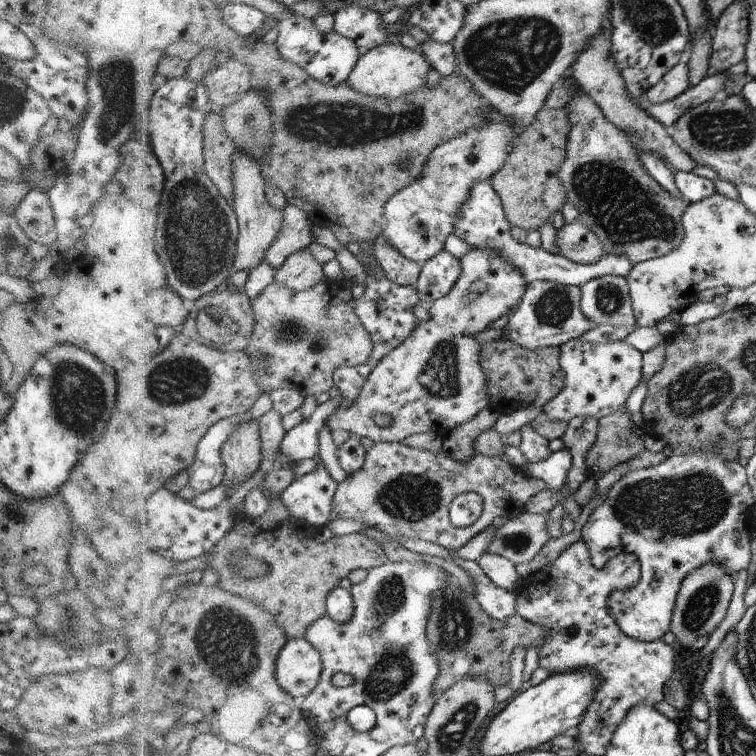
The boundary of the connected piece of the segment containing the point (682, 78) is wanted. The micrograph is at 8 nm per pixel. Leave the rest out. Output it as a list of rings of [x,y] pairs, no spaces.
[[[684,61],[682,64],[677,64],[656,87],[645,92],[644,98],[650,104],[669,103],[670,100],[677,99],[692,86],[689,66]]]

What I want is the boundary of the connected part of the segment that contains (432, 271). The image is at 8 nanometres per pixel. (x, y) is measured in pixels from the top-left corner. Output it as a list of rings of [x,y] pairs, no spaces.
[[[445,250],[421,265],[416,292],[423,305],[429,306],[435,300],[444,298],[461,278],[461,262],[453,253]]]

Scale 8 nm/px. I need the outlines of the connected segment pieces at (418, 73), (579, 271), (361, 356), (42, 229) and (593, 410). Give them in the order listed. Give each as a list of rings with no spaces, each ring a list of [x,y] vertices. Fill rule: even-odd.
[[[391,41],[370,52],[363,52],[347,83],[365,95],[396,100],[421,91],[426,86],[427,74],[432,68],[433,65],[422,52],[403,46],[398,41]]]
[[[489,181],[478,182],[470,192],[470,200],[466,200],[466,204],[463,205],[463,211],[453,234],[472,248],[498,250],[498,254],[508,264],[520,270],[528,284],[534,281],[548,281],[580,287],[594,278],[602,278],[608,274],[627,277],[635,266],[633,261],[628,260],[626,256],[612,256],[612,254],[604,255],[596,264],[574,264],[574,261],[562,255],[554,256],[554,253],[546,252],[546,249],[542,247],[532,248],[527,243],[518,243],[510,234],[511,226],[505,214],[505,208],[502,208],[501,197],[492,188],[491,183]]]
[[[327,280],[297,293],[276,281],[254,300],[254,307],[257,320],[255,335],[246,351],[253,357],[254,372],[266,394],[284,390],[302,393],[306,397],[330,392],[335,386],[335,374],[340,367],[368,364],[374,354],[375,337],[362,322],[355,304],[340,298],[335,285]],[[264,356],[270,358],[268,364],[262,362]]]
[[[30,189],[20,202],[15,216],[20,228],[31,241],[46,246],[52,246],[56,242],[58,232],[48,194]]]
[[[572,339],[560,346],[559,364],[565,372],[562,390],[542,406],[550,420],[570,422],[574,417],[604,419],[625,406],[632,390],[644,375],[644,354],[626,340],[592,344],[588,340]]]

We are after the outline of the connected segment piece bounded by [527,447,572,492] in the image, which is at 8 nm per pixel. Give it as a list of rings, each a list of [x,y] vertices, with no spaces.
[[[568,448],[553,452],[550,457],[540,462],[528,464],[528,475],[542,479],[547,489],[560,492],[565,485],[565,478],[572,465],[572,455]]]

